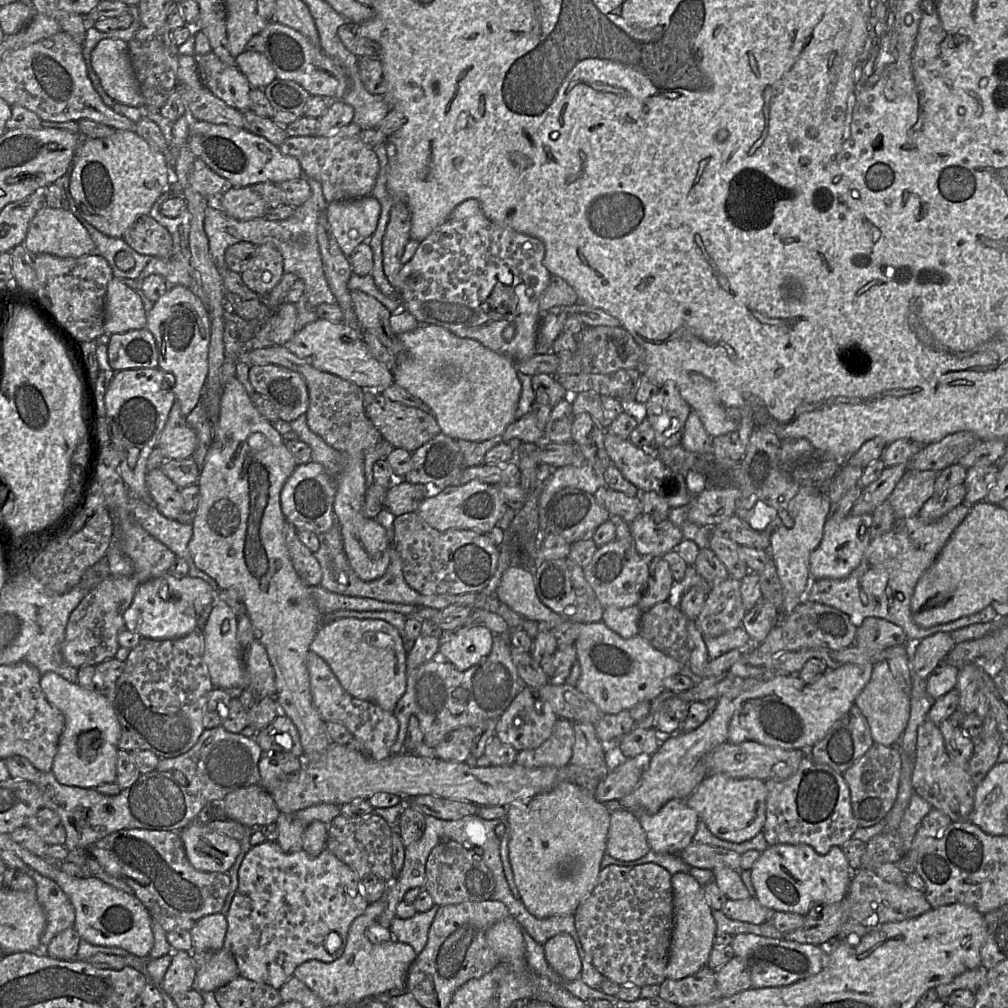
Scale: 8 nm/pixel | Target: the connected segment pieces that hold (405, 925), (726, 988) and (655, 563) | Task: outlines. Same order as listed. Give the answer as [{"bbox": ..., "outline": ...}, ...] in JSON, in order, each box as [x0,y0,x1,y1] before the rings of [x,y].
[{"bbox":[389,905,439,955],"outline":[[[435,905],[424,913],[416,913],[408,919],[394,917],[389,930],[393,940],[411,946],[418,955],[428,941],[428,933],[439,906]]]},{"bbox":[716,956,752,997],"outline":[[[734,956],[716,970],[716,982],[723,997],[752,988],[750,970],[746,961]]]},{"bbox":[637,556,674,612],"outline":[[[662,556],[649,559],[648,572],[648,587],[637,603],[644,612],[660,602],[667,601],[674,584],[670,567]]]}]

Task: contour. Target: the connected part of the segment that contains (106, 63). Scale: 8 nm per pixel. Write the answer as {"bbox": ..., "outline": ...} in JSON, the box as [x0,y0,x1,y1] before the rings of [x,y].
{"bbox":[91,40,145,108],"outline":[[[101,40],[91,53],[91,63],[103,89],[115,102],[145,108],[145,98],[131,64],[127,42]]]}

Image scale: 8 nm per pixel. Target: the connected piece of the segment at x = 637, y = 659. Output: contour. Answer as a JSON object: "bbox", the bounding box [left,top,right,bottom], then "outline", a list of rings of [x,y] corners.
{"bbox":[574,622,695,715],"outline":[[[603,622],[581,624],[574,646],[581,669],[576,688],[589,697],[604,714],[615,715],[642,701],[651,702],[665,691],[664,682],[672,675],[695,677],[688,665],[656,650],[640,634],[625,639]]]}

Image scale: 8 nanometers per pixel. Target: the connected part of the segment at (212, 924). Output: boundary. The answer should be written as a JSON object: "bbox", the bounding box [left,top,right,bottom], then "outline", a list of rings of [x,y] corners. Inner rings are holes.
{"bbox":[190,912,227,954],"outline":[[[221,912],[200,918],[190,930],[191,953],[212,954],[223,948],[227,926],[227,916]]]}

